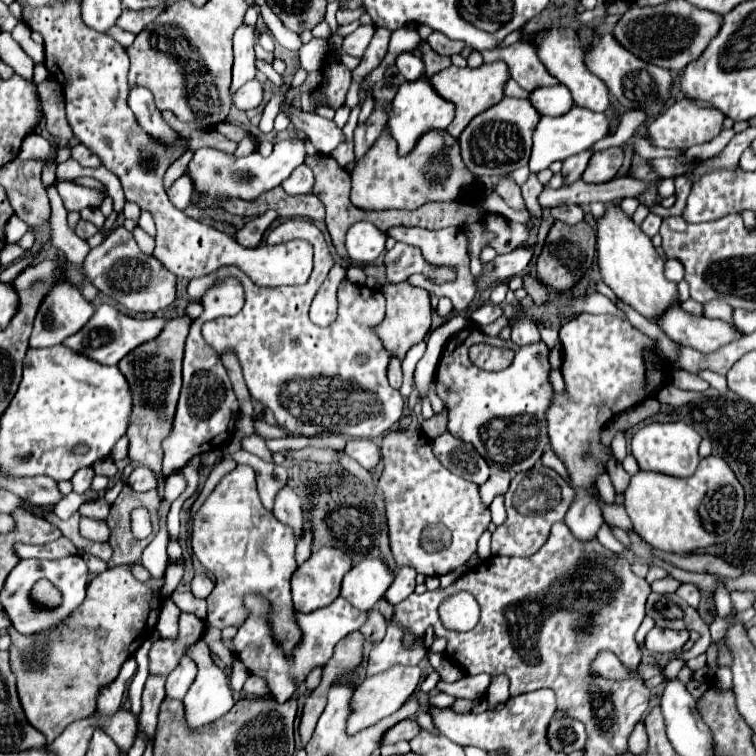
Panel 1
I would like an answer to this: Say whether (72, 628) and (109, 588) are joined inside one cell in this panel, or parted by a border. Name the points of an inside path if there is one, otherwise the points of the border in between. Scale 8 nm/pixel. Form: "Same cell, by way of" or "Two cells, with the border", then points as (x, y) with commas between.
Same cell, by way of (98, 612)

